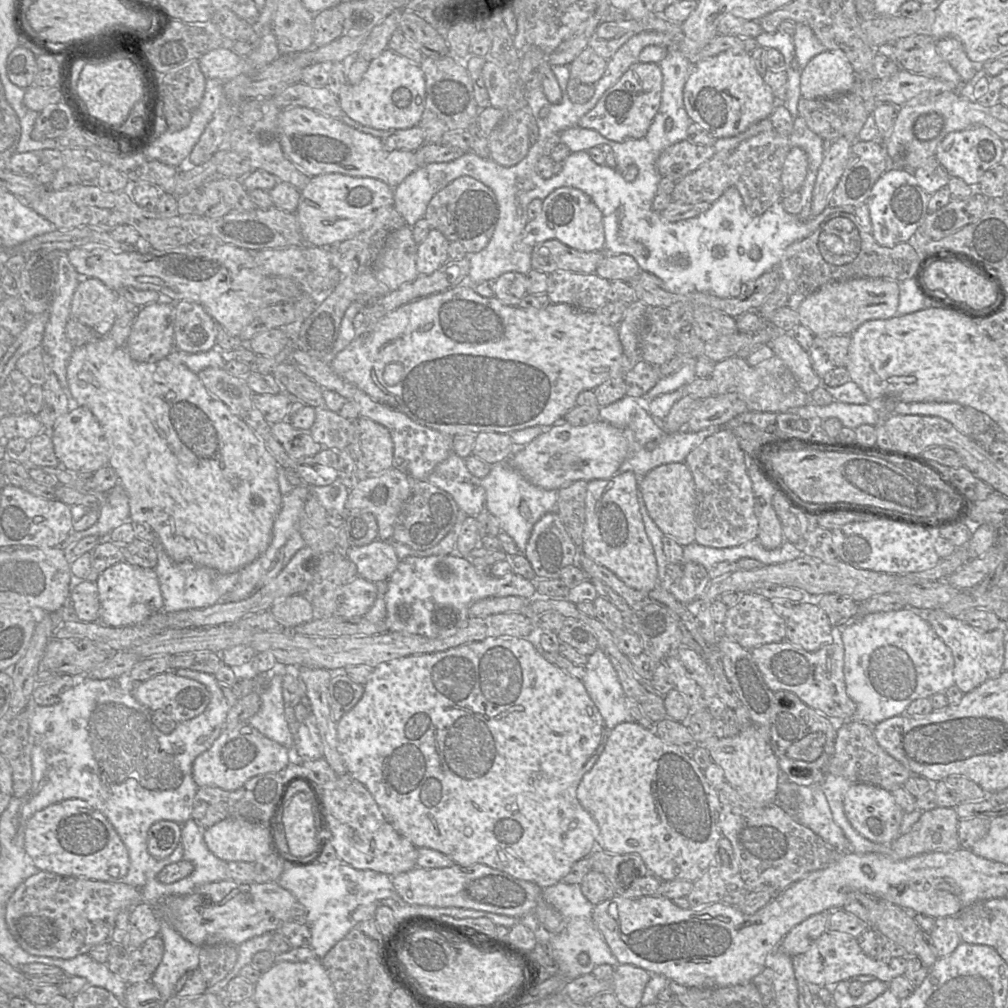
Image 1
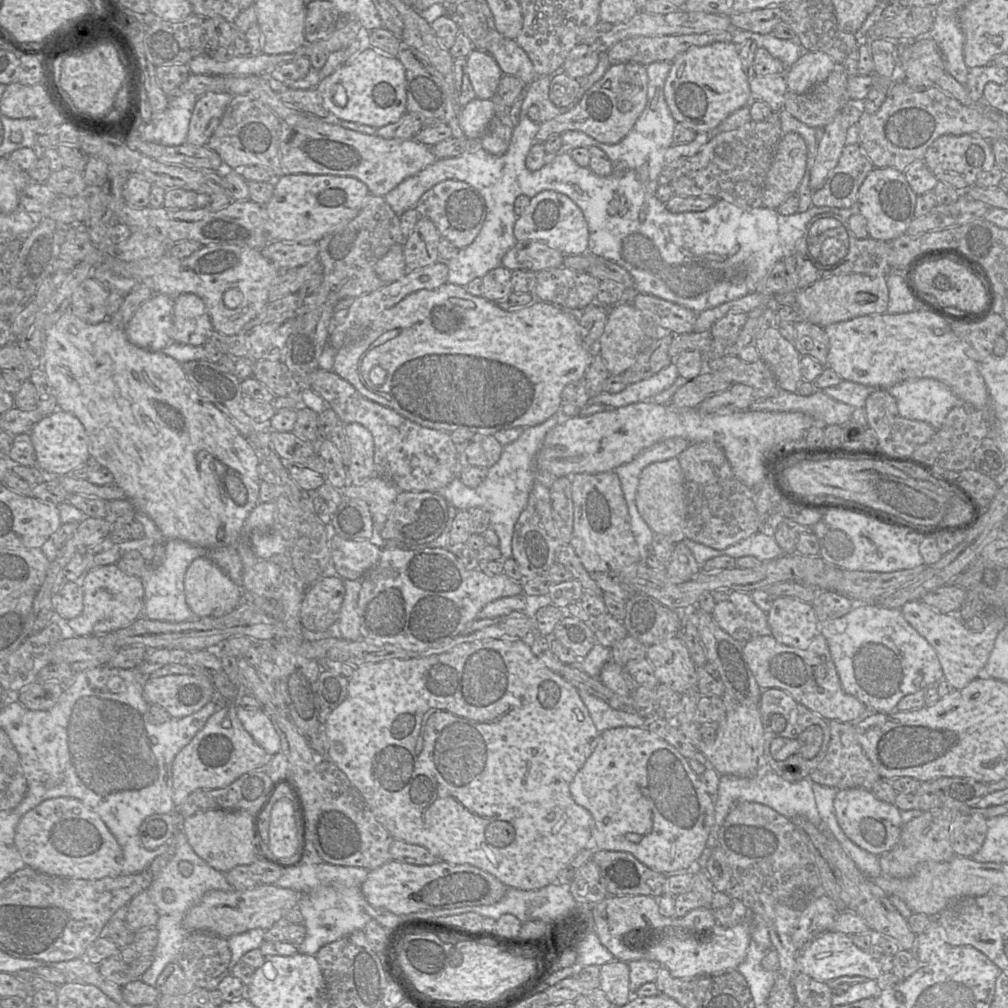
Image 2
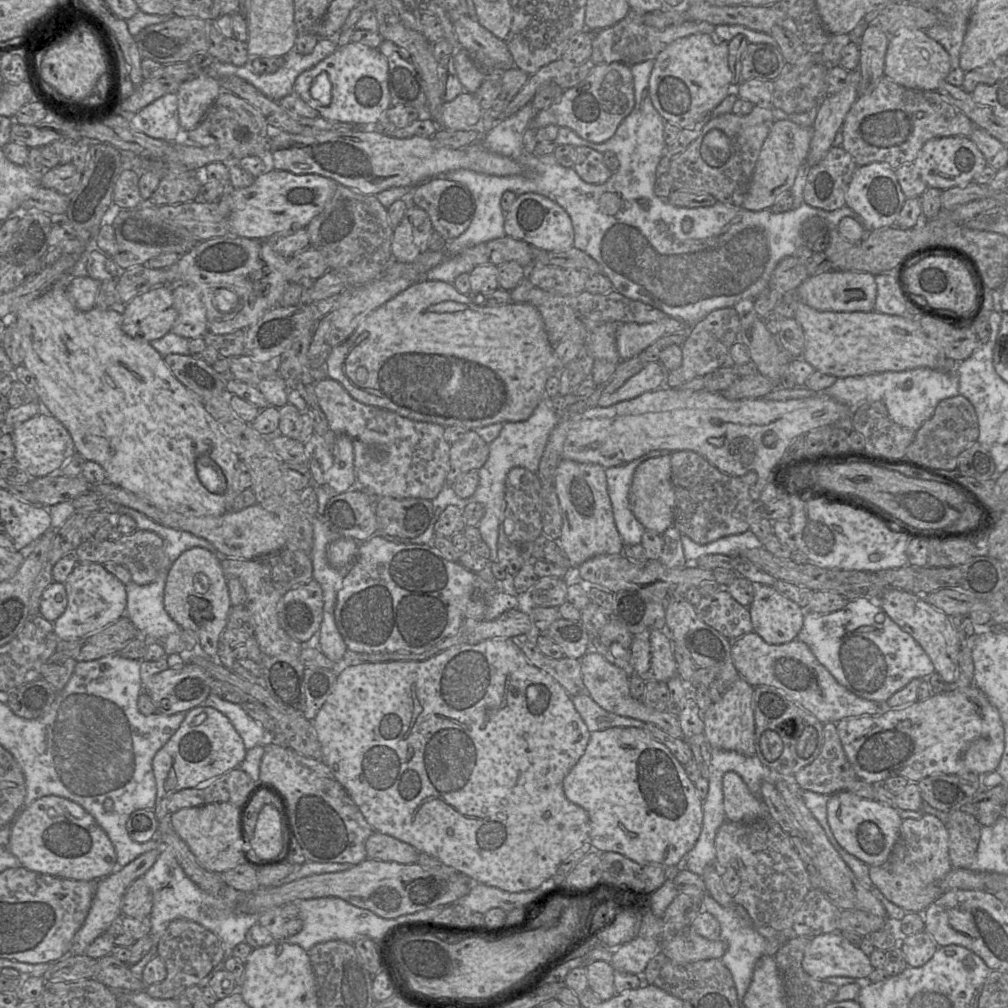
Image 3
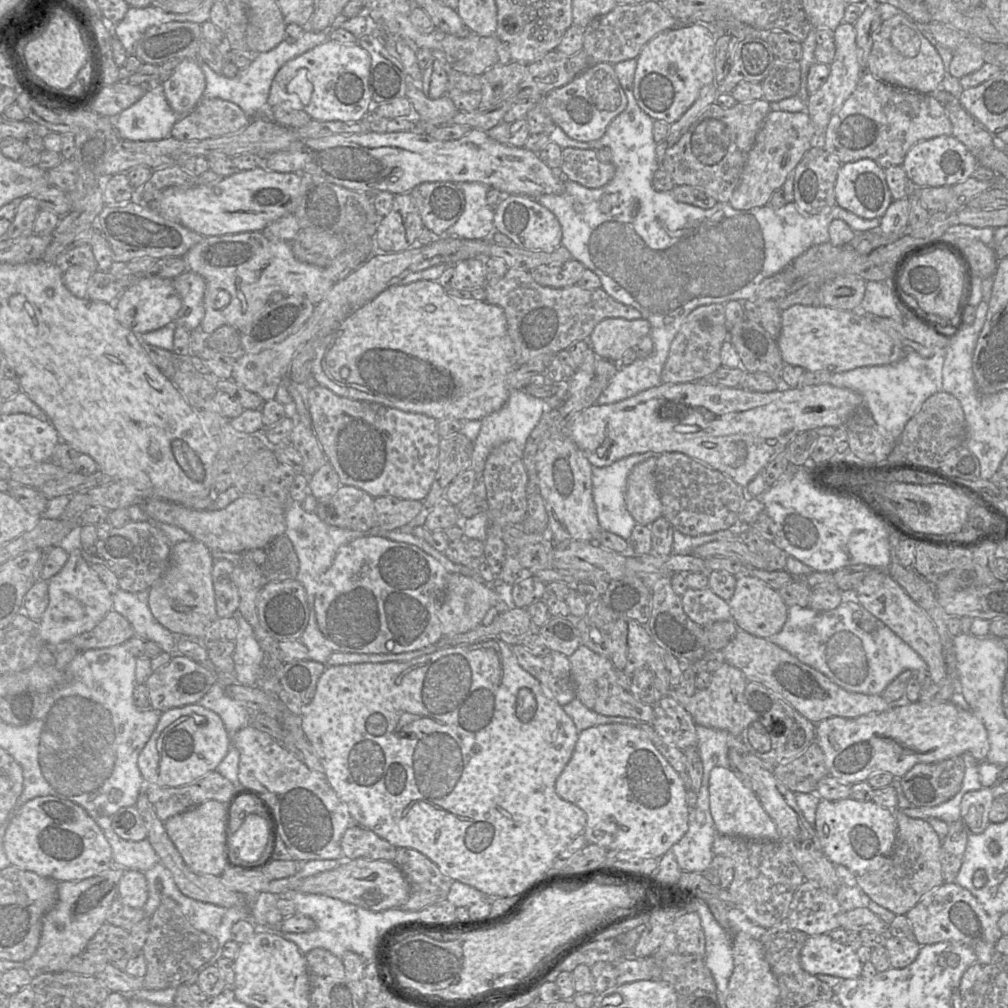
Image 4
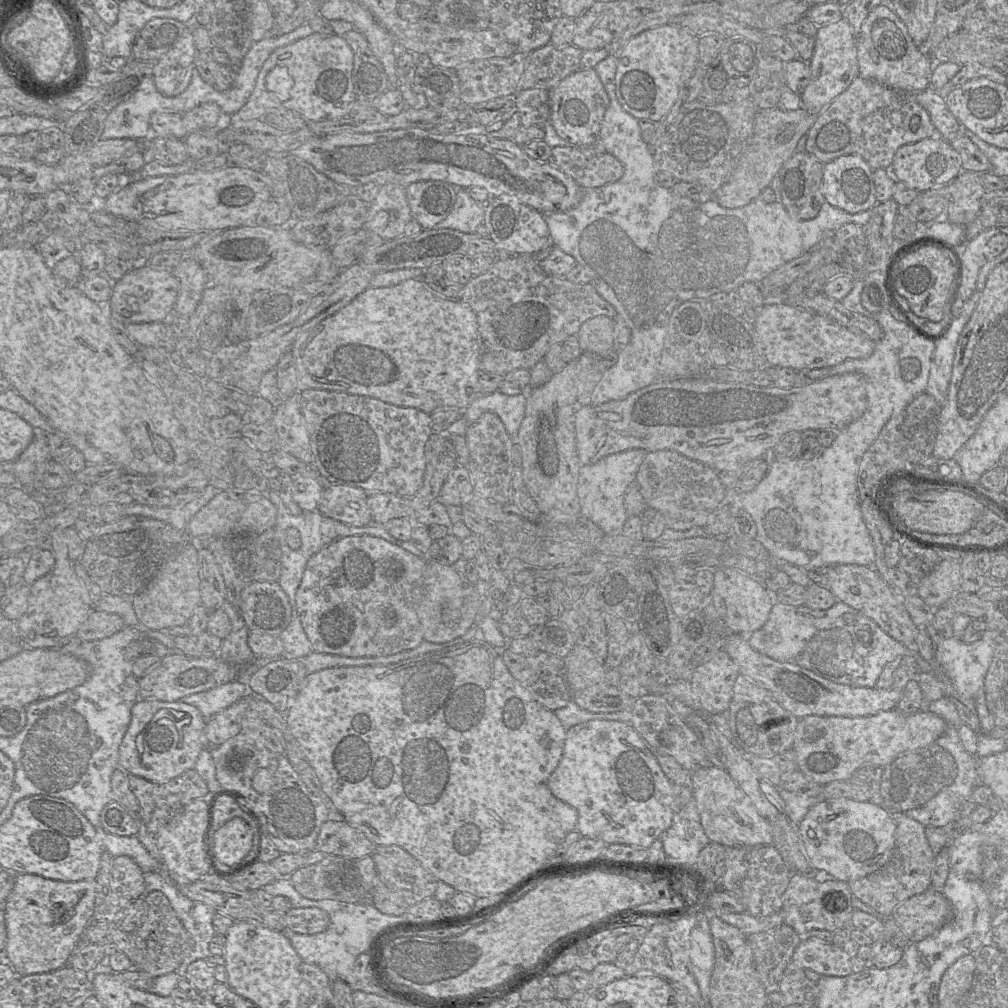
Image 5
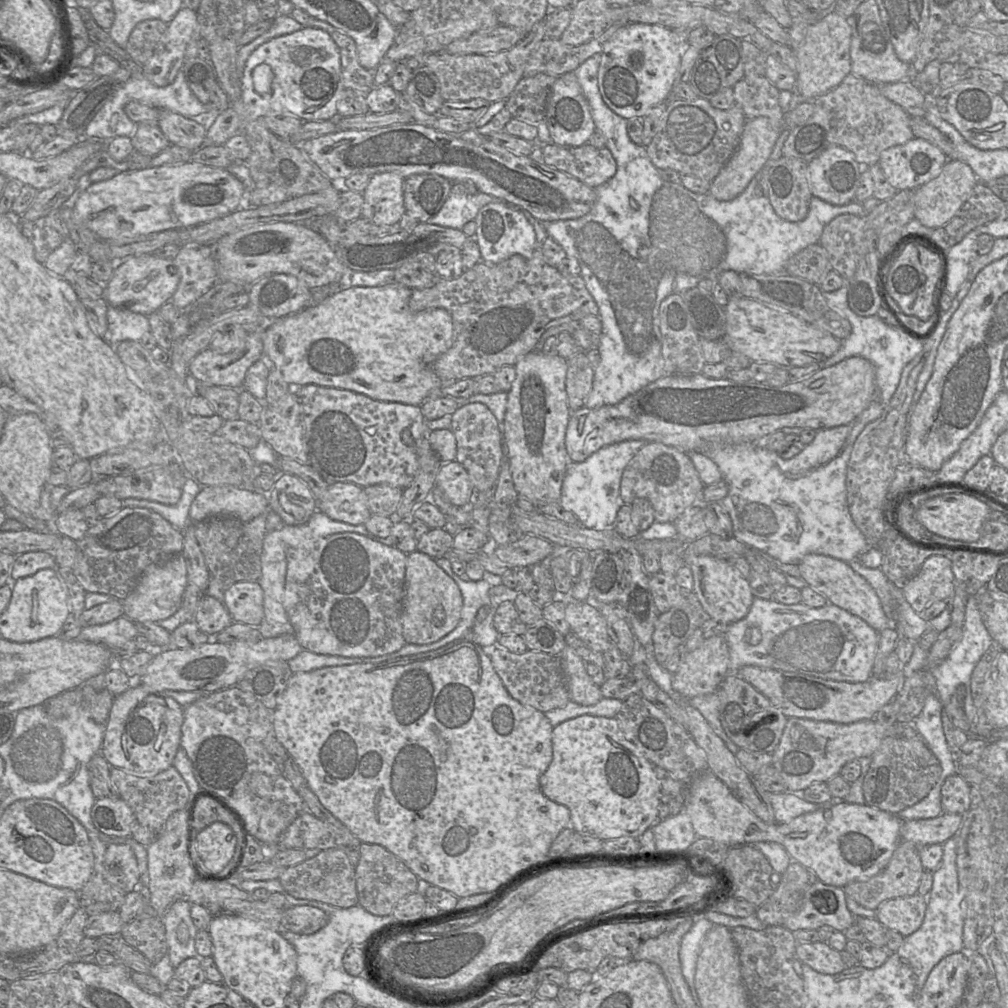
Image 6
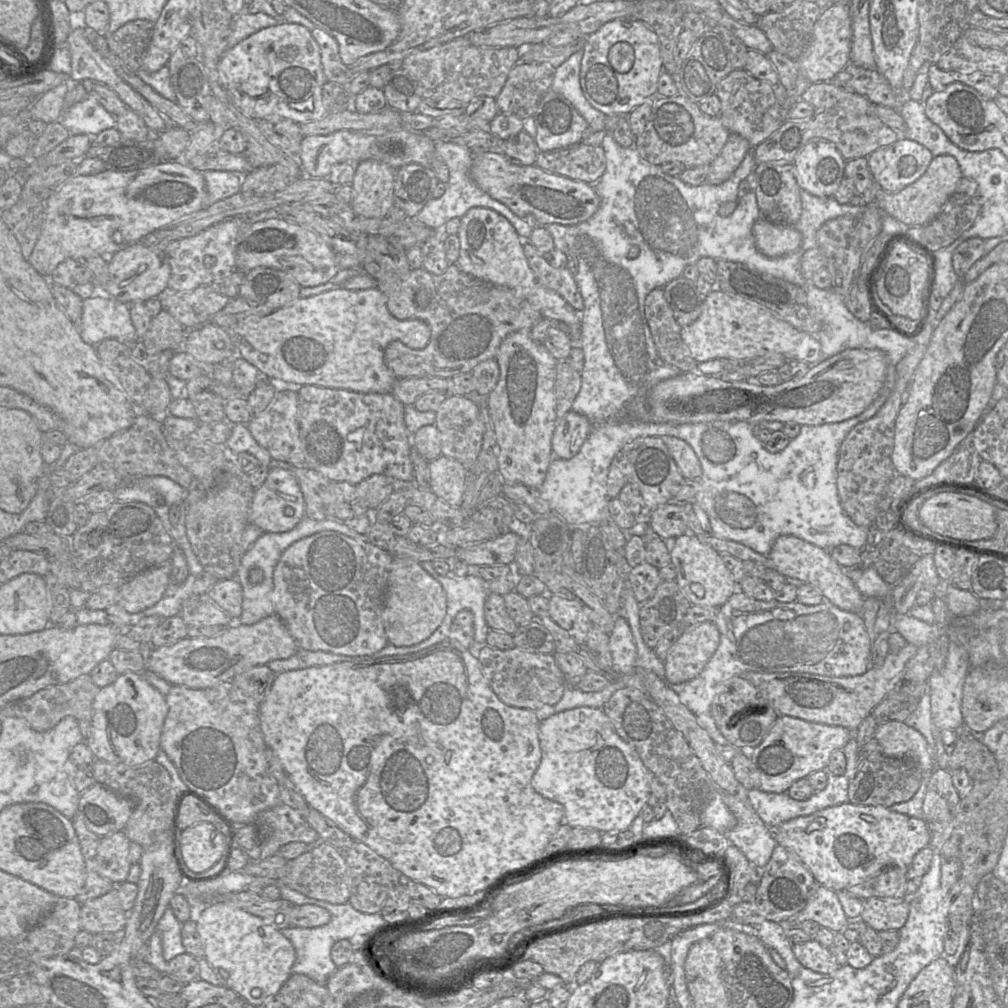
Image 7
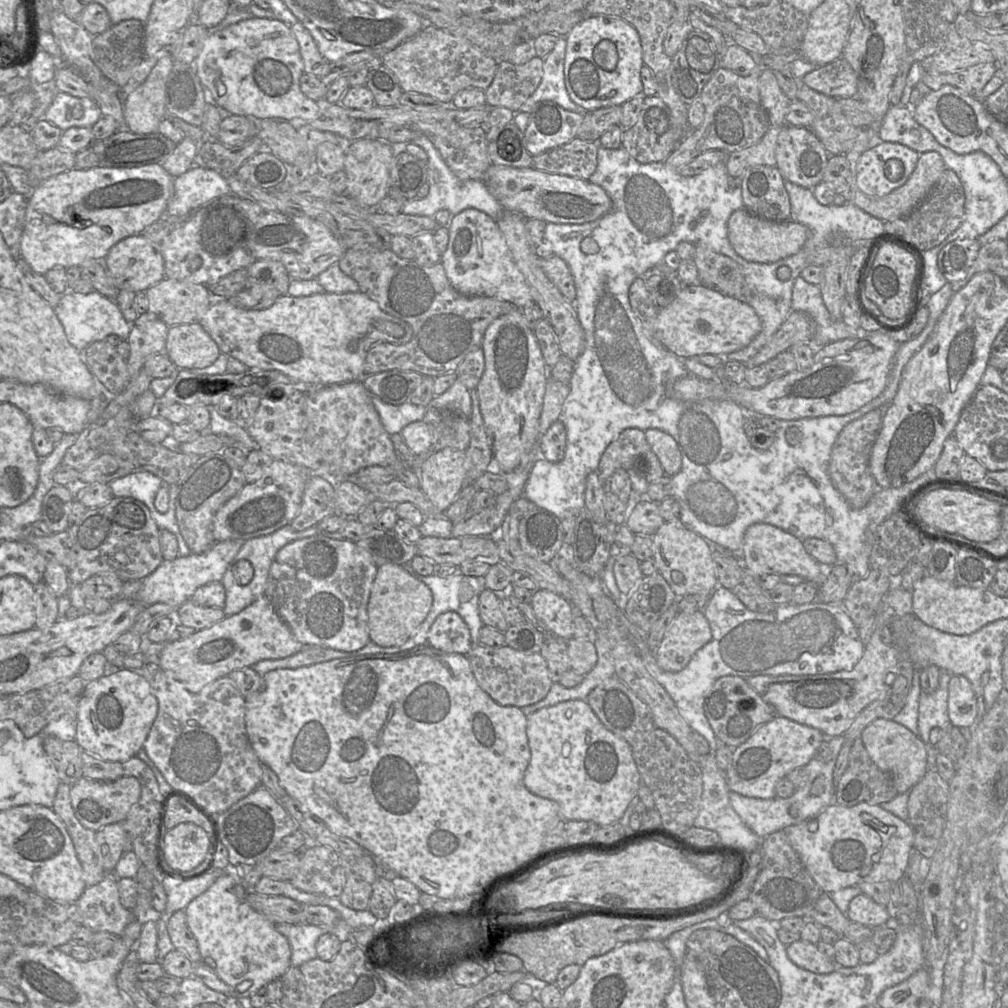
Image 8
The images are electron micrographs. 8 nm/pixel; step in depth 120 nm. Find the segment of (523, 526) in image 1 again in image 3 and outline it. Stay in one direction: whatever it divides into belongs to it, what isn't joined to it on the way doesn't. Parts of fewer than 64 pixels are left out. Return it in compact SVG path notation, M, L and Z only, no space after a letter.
M546 396L538 403L532 415L525 421L506 422L503 424L499 436L489 443L489 456L485 464L478 469L479 483L475 492L468 498L460 498L456 495L453 485L445 484L439 494L432 499L434 507L434 518L427 530L414 538L397 538L389 535L384 537L393 542L404 544L421 544L431 543L435 536L434 523L439 514L449 505L455 505L459 509L463 508L470 502L478 502L484 505L485 514L477 525L480 531L482 541L484 541L491 550L490 561L498 563L497 541L499 536L499 527L504 518L506 510L505 501L505 483L508 472L514 467L524 467L533 473L537 473L540 459L543 455L547 441L552 430L559 423L559 418L555 414L550 398Z

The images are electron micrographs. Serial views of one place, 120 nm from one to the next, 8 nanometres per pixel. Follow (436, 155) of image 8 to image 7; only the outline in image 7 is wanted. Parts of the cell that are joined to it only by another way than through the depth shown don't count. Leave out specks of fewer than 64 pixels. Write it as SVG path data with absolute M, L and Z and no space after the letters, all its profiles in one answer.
M434 141L434 146L436 157L444 162L448 168L449 180L446 183L444 194L439 198L429 200L417 214L415 220L434 230L443 227L452 218L461 218L473 207L485 207L504 216L514 226L522 239L529 238L534 226L514 214L506 205L492 198L471 178L470 169L473 161L473 151L471 149L460 144L444 141Z

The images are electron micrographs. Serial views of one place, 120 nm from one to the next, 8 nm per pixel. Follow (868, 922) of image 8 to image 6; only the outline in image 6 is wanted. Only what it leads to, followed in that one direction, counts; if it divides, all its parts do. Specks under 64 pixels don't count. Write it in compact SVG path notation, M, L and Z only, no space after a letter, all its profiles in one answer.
M920 894L898 897L882 902L875 918L888 930L906 937L921 926L927 908L927 898Z

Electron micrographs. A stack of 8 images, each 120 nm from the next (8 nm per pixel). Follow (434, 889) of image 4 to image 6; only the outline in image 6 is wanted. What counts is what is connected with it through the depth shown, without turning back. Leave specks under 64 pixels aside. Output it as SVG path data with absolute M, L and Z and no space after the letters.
M362 842L359 846L359 861L354 869L358 905L373 915L390 915L403 897L414 892L423 894L423 882L420 878L381 845Z

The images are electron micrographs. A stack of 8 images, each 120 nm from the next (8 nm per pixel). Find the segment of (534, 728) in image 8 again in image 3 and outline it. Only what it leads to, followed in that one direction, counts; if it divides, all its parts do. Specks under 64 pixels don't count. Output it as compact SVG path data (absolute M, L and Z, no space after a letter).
M613 727L590 733L586 748L566 775L564 794L588 815L592 850L616 852L642 865L674 868L694 847L703 821L703 801L684 766L662 743L636 727Z

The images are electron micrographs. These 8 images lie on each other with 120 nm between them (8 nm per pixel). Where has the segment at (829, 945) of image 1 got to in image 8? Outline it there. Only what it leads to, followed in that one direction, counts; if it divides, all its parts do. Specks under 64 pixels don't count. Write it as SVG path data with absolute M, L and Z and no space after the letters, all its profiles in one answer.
M803 940L786 946L786 953L795 965L814 974L830 974L837 968L835 962L821 953L815 944Z

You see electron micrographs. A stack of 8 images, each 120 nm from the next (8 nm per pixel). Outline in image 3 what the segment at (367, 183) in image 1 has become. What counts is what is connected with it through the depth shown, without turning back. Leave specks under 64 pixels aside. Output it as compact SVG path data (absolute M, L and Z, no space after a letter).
M272 170L256 177L248 187L230 187L227 189L230 198L229 235L267 240L275 234L306 229L333 197L338 185L331 179L315 174L295 175Z

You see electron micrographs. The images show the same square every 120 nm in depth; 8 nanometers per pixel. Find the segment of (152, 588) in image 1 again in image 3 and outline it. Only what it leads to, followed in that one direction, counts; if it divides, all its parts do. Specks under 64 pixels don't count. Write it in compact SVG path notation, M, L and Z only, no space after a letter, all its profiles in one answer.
M78 562L63 584L67 593L67 606L64 613L53 622L54 632L60 641L80 639L96 633L125 615L125 585L109 573L103 564Z

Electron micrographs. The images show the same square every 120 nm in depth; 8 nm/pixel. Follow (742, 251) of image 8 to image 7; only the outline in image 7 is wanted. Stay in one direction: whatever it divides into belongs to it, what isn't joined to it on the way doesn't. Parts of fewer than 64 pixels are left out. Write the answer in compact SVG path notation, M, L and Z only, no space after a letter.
M765 218L755 222L753 236L758 250L770 258L795 252L802 243L802 235L793 225L778 224Z

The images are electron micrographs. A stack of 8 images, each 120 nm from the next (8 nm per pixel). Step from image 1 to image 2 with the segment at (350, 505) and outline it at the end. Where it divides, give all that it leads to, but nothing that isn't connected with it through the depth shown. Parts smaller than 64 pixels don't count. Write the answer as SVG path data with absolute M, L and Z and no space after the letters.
M375 476L361 485L347 484L339 489L343 498L363 500L369 507L375 535L380 535L399 489L389 481Z

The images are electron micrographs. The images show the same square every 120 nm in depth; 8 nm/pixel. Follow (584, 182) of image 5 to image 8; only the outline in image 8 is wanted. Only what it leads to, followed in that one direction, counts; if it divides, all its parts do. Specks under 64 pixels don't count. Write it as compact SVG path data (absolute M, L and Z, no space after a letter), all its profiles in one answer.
M575 137L568 143L533 156L532 167L547 173L587 180L597 167L597 142Z

